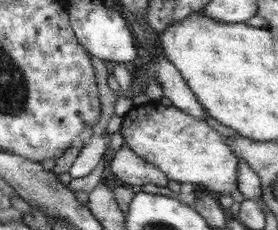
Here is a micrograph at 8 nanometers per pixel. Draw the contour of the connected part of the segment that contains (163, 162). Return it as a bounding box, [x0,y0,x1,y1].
[119,102,244,207]

